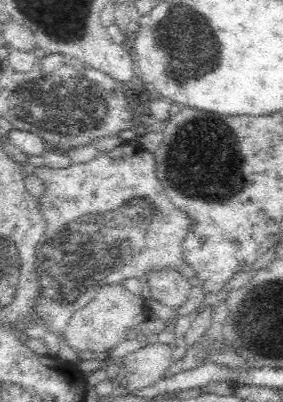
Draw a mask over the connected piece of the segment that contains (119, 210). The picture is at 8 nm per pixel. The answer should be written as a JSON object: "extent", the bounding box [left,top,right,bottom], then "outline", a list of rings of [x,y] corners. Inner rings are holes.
{"extent":[33,141,194,363],"outline":[[[125,141],[111,151],[99,152],[96,157],[85,163],[73,163],[66,168],[39,166],[33,172],[45,185],[38,199],[46,230],[35,253],[41,291],[35,301],[35,313],[44,325],[59,337],[59,354],[63,362],[78,363],[77,350],[65,340],[69,319],[95,299],[101,287],[121,284],[125,279],[136,277],[144,282],[151,271],[174,269],[189,279],[194,276],[193,268],[181,255],[181,241],[187,235],[189,219],[173,205],[159,178],[156,176],[154,154],[145,151],[135,141]],[[161,219],[165,231],[153,231],[153,223]]]}

